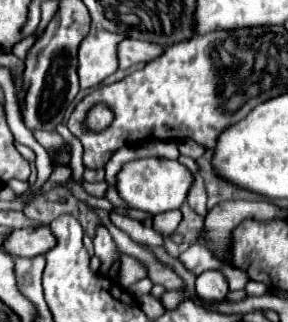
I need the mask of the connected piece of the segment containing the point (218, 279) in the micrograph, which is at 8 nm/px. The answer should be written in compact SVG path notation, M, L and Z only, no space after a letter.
M206 271L196 279L196 293L202 299L224 301L228 293L226 277L220 271Z

